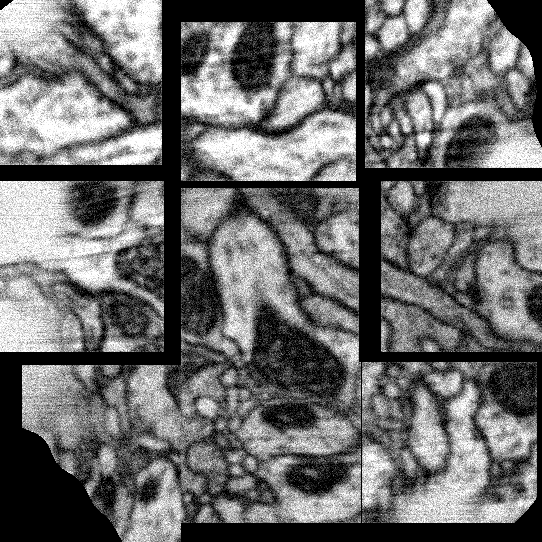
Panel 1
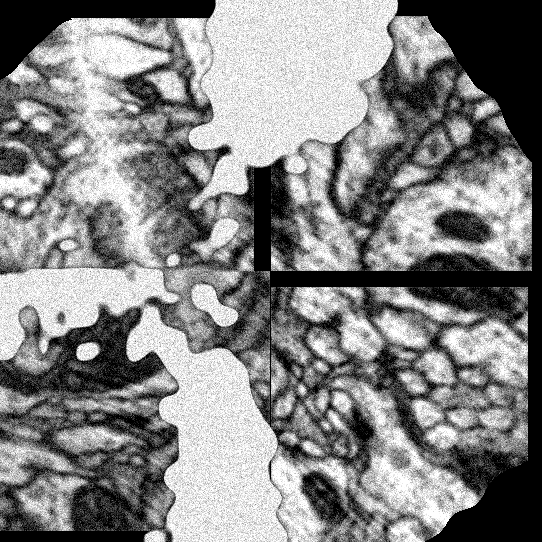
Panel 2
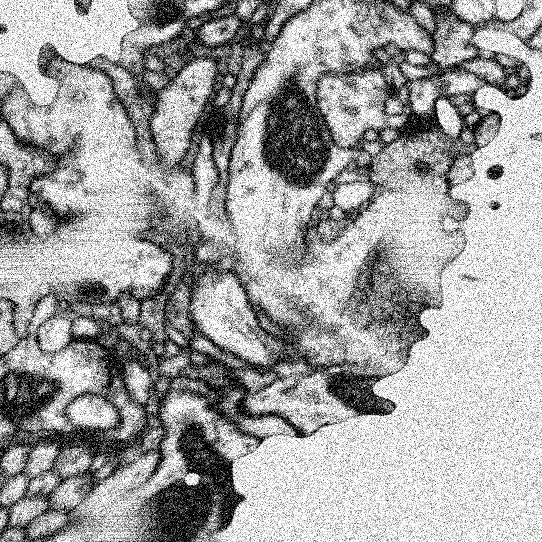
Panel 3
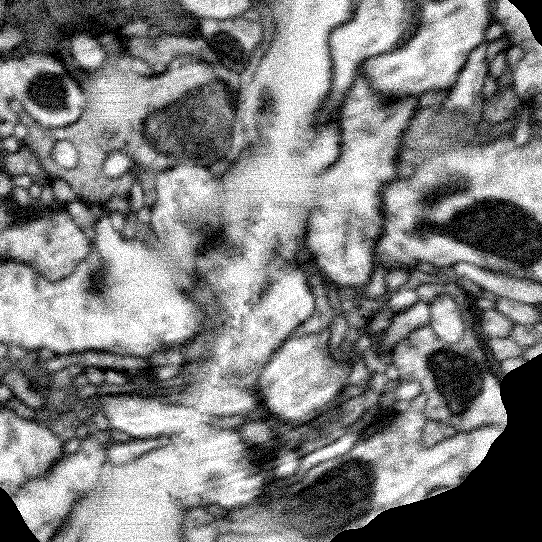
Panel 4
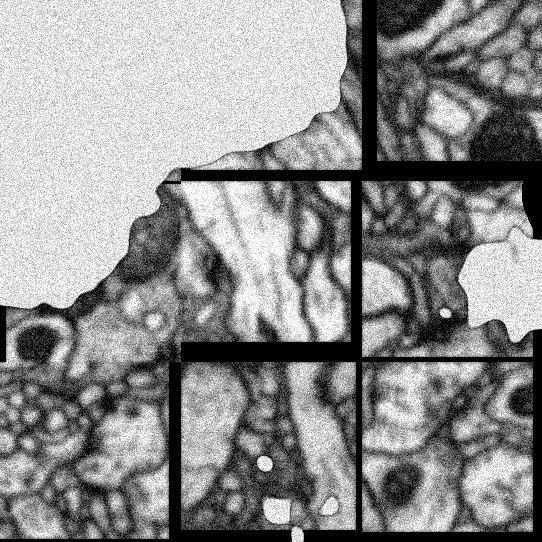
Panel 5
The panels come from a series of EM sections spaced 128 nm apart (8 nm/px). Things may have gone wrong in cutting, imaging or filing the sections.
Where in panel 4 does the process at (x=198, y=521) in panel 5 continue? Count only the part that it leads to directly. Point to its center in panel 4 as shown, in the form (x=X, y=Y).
(x=18, y=382)

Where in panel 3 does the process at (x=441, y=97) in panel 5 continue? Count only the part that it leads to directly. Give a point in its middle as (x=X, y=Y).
(x=94, y=412)

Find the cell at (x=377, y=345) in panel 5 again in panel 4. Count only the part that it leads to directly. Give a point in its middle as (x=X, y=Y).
(x=144, y=419)

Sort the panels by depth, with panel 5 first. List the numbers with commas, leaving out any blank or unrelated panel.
5, 4, 3, 2, 1

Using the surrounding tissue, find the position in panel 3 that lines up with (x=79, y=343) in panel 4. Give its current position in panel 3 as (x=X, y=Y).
(x=255, y=88)

